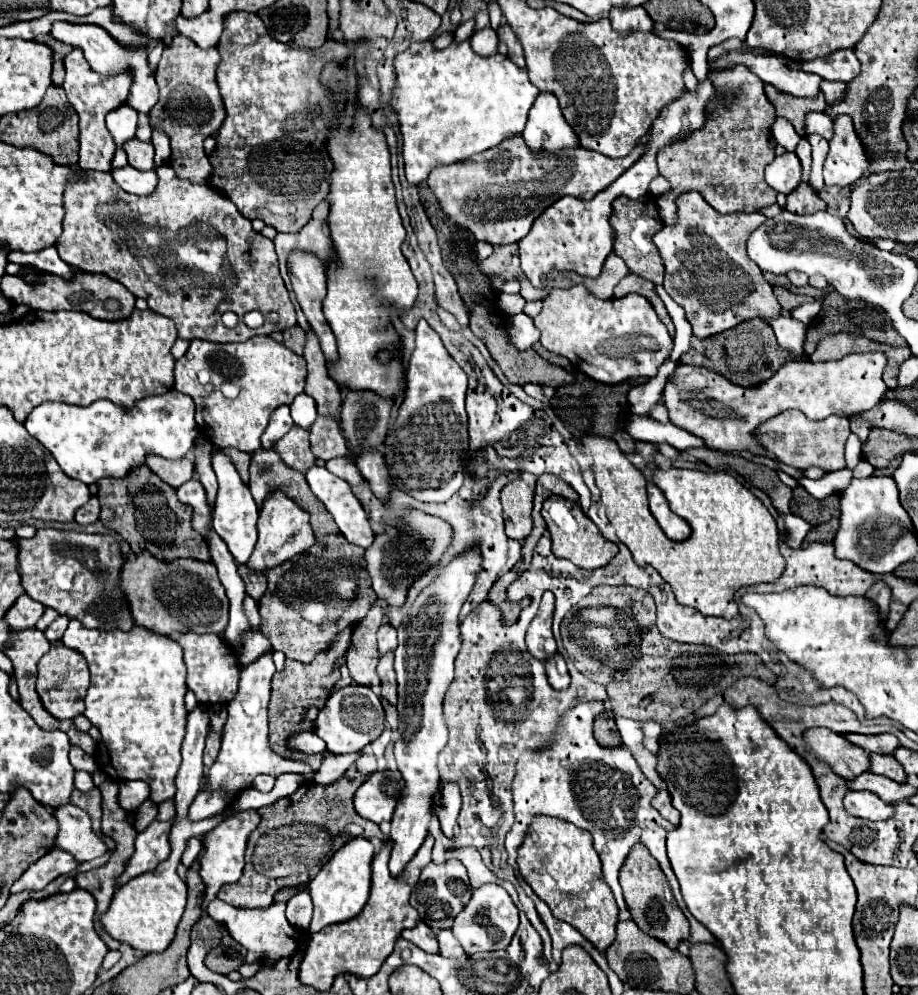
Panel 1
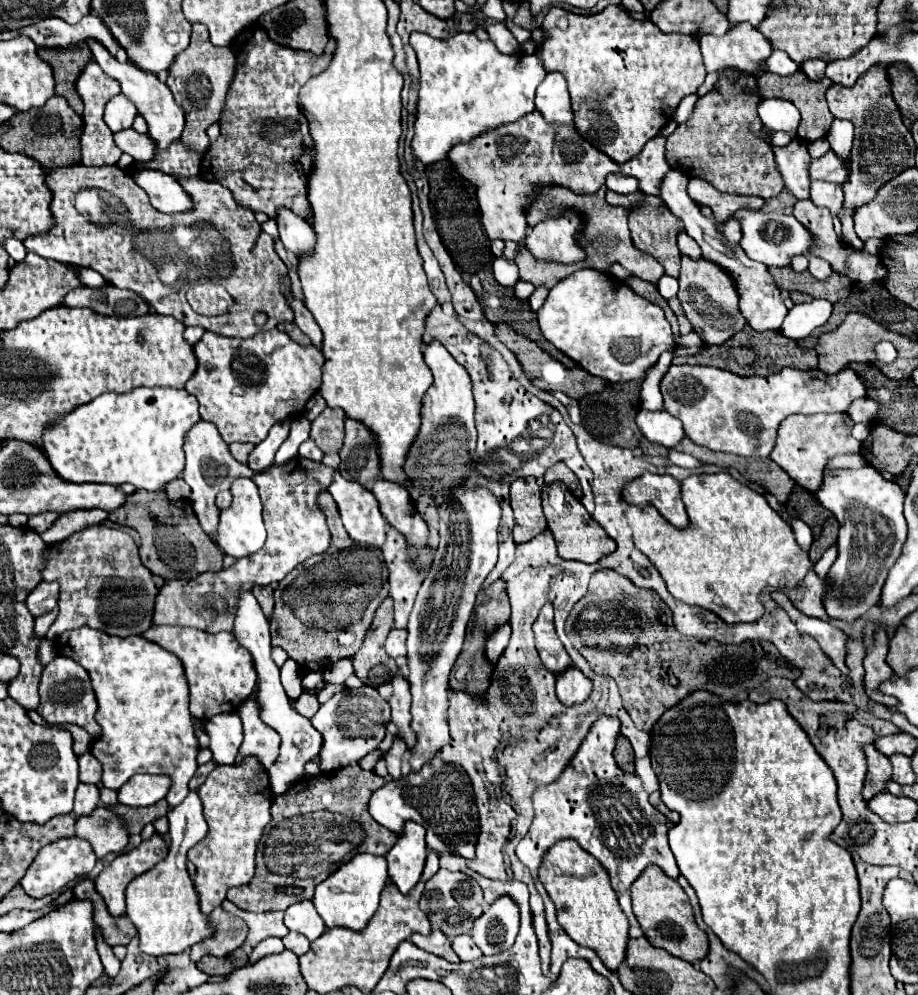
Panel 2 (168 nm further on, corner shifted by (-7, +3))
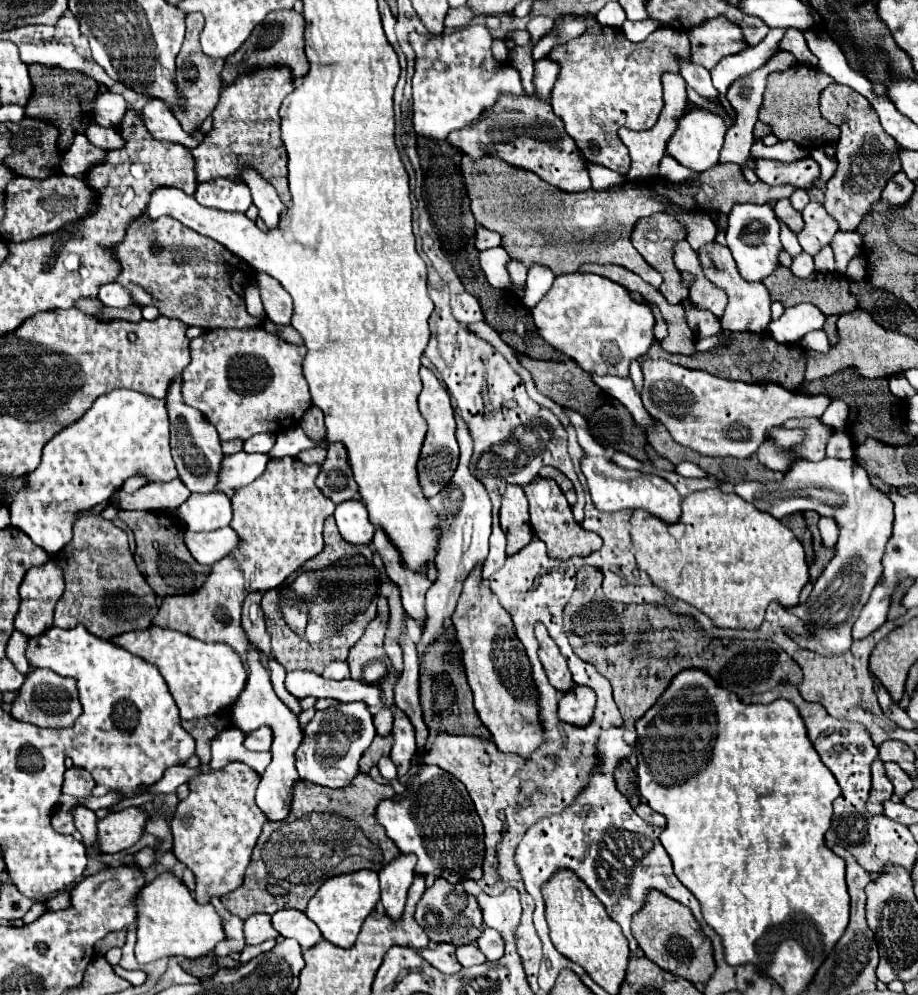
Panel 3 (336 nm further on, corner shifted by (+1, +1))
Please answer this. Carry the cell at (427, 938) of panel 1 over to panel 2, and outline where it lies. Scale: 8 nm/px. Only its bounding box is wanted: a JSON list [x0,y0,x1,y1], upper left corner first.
[410,931,460,963]

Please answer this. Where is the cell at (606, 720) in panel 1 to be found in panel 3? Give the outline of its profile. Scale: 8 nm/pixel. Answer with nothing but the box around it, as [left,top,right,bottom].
[614,759,640,808]

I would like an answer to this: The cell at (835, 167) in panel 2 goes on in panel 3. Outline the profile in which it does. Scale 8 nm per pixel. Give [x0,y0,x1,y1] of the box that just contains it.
[756,157,820,189]

